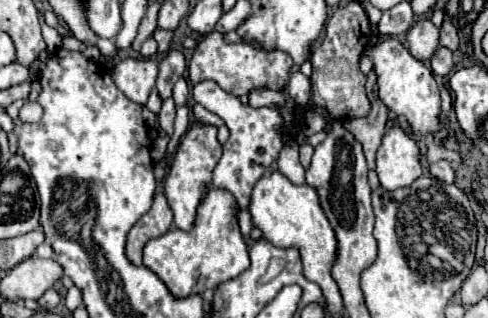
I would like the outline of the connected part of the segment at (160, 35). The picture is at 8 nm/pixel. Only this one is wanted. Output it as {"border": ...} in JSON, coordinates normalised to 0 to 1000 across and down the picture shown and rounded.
{"border":[[[322,88],[322,94],[314,101],[314,119],[318,119],[318,126],[322,126],[322,138],[326,138],[326,170],[334,170],[338,157],[346,157],[350,113],[355,113],[355,107],[350,107],[346,94],[326,94],[326,88]]]}

